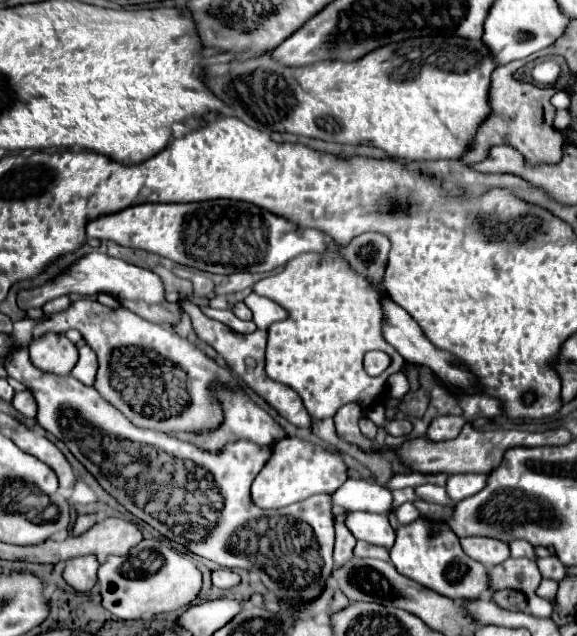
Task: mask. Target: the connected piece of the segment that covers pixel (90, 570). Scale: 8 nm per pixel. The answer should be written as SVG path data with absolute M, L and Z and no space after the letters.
M82 556L82 558L72 558L66 562L64 568L64 580L76 590L76 592L90 592L94 584L98 582L96 578L98 572L98 562L94 556Z

